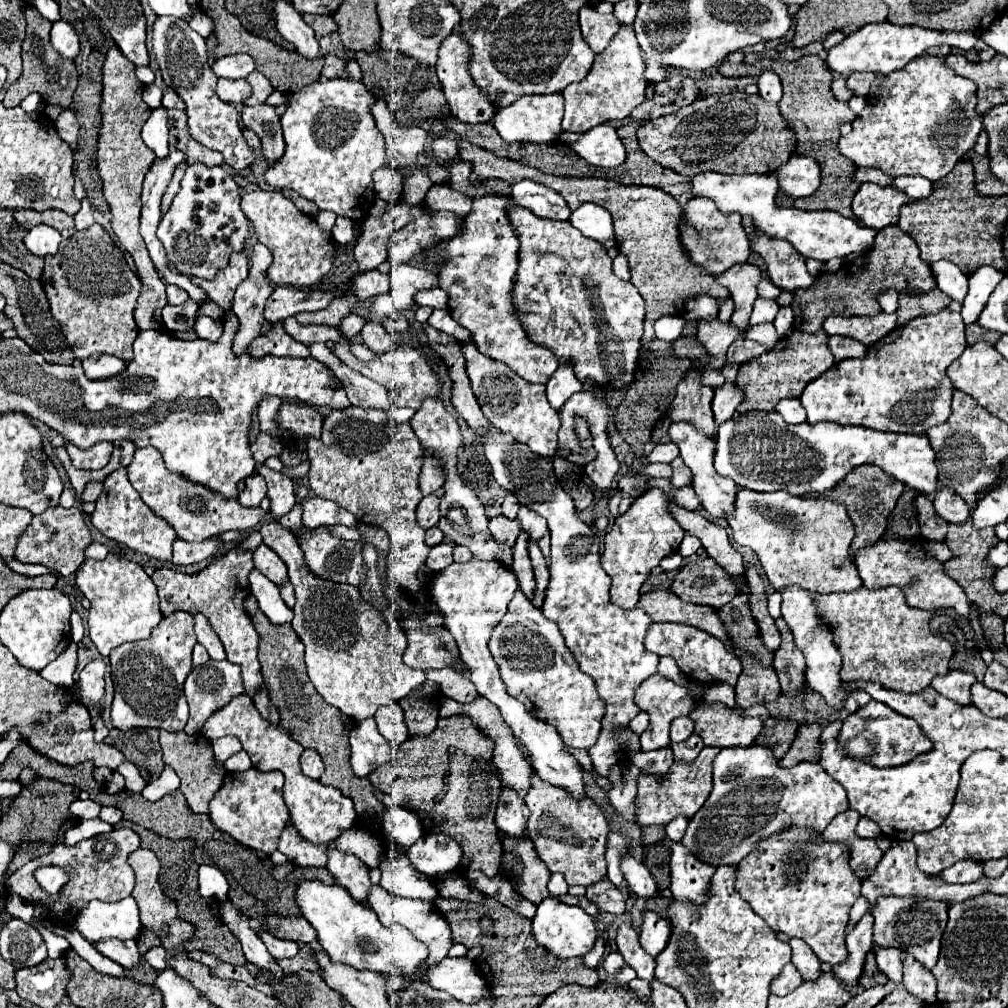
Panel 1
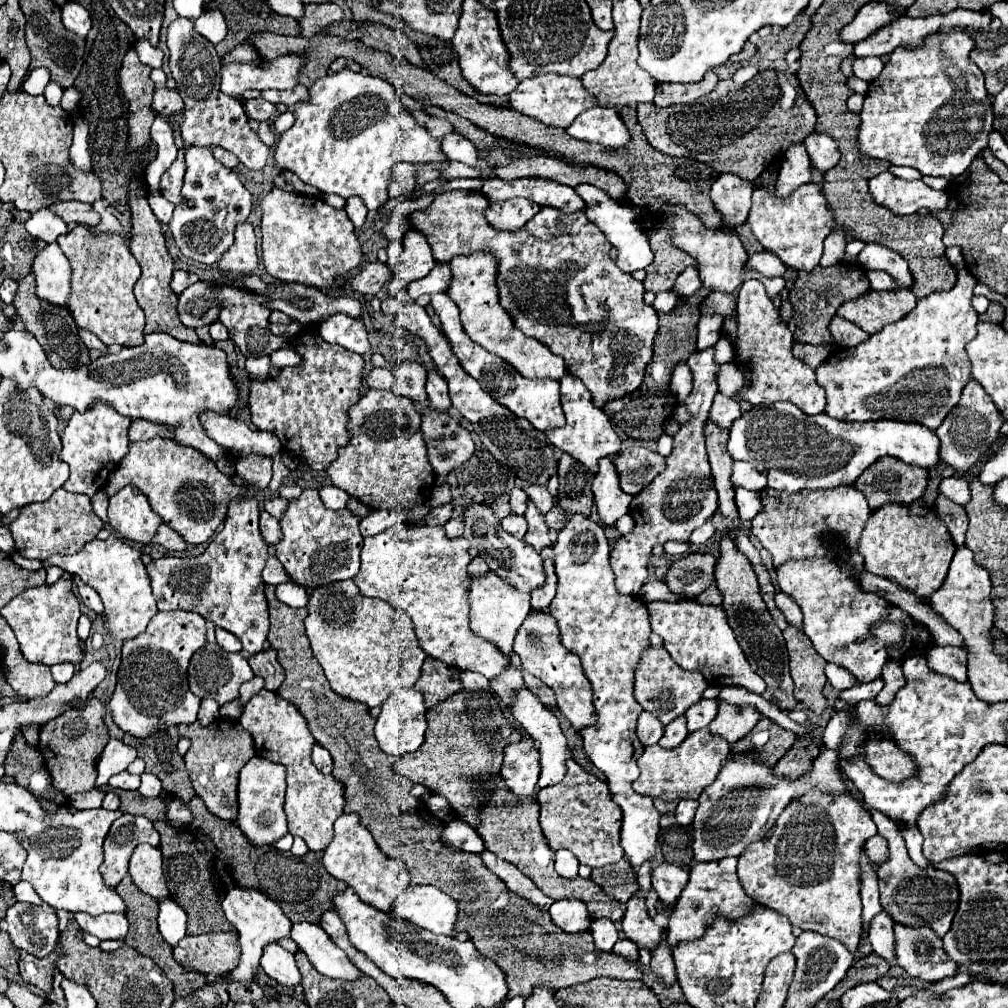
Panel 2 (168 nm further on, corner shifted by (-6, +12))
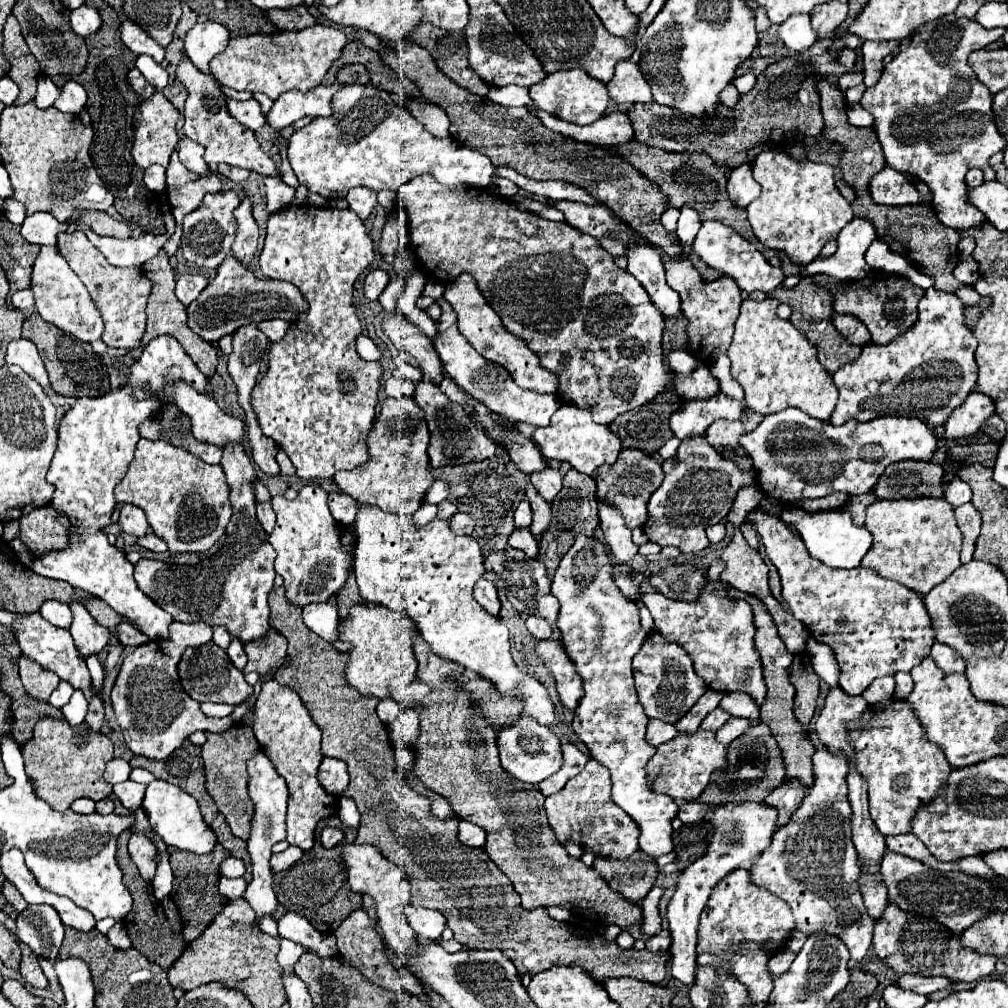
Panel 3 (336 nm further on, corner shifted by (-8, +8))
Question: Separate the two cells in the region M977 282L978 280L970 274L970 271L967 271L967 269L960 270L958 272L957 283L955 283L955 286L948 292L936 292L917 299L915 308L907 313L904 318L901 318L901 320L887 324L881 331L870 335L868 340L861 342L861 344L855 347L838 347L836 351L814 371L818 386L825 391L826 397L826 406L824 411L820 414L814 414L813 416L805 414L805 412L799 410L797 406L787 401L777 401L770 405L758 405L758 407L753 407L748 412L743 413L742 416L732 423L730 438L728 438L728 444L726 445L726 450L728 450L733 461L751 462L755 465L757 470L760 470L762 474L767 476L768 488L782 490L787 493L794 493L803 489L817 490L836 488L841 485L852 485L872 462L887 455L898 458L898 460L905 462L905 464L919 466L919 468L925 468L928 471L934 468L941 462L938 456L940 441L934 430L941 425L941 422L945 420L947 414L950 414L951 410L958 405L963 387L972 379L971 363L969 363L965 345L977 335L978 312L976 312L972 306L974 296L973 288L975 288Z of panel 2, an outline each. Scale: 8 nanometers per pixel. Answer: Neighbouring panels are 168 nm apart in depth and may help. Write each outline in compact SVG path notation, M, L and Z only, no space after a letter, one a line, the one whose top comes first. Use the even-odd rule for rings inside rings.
M960 270L957 283L948 292L936 292L917 299L915 308L904 318L887 324L861 344L838 347L814 371L818 386L825 391L824 412L836 420L846 422L888 419L914 422L928 430L936 430L947 414L958 405L963 387L972 379L965 345L977 335L978 312L972 306L973 288L977 282L970 271Z
M787 401L758 405L734 420L726 450L733 461L751 462L767 476L767 487L787 493L852 485L867 467L883 456L892 456L928 471L939 459L937 433L914 422L875 420L846 422L820 414L805 414Z

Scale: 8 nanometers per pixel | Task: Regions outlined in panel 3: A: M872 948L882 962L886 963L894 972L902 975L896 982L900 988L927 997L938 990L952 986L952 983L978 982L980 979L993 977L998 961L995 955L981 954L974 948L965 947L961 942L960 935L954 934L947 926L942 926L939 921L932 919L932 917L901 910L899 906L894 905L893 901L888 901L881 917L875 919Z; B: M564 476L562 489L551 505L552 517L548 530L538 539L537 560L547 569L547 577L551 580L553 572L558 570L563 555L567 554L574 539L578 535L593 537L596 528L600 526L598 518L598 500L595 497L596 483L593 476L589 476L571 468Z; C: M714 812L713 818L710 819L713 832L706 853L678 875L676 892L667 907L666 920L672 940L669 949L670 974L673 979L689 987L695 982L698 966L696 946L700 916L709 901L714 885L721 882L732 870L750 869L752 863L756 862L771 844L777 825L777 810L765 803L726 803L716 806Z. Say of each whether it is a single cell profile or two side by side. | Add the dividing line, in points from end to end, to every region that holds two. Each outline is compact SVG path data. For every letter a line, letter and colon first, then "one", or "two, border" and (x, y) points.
A: two, border (902, 975), (907, 972), (925, 976), (942, 974), (951, 983)
B: one
C: one

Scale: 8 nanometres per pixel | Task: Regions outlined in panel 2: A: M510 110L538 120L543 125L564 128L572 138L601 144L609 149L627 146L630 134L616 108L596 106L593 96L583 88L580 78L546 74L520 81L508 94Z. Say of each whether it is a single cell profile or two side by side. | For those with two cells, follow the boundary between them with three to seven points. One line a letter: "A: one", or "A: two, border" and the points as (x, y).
A: two, border (595, 106), (583, 110), (565, 128)

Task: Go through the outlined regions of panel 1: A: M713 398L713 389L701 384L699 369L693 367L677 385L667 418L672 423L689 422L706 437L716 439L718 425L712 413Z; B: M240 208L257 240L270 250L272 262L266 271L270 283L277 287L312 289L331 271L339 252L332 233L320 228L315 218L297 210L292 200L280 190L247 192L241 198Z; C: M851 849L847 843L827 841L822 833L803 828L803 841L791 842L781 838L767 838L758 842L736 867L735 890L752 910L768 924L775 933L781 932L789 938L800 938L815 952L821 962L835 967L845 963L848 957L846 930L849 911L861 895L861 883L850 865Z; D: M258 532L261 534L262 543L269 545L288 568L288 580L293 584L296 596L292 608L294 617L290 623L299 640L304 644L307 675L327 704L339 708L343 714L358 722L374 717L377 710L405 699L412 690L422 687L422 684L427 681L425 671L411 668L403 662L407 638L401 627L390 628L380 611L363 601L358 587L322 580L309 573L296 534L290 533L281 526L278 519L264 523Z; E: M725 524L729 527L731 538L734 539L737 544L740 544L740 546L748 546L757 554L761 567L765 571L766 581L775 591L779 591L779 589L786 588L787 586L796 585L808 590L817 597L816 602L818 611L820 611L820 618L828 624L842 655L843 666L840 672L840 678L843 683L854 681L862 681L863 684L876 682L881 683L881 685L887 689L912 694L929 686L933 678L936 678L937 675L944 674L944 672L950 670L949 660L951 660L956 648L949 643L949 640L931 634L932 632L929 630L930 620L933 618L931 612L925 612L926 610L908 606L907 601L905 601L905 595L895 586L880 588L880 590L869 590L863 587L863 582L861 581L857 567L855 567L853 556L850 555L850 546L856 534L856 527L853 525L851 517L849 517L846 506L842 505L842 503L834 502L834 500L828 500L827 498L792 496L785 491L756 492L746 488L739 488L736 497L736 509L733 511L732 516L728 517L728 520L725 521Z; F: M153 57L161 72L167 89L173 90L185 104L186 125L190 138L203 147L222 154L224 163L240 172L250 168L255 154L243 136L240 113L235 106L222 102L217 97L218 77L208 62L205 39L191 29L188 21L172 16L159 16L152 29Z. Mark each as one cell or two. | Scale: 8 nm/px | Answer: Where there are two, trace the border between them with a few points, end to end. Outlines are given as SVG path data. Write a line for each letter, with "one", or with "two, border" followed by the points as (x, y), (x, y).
A: one
B: one
C: one
D: one
E: two, border (862, 587), (851, 591), (823, 593), (817, 597)
F: one

